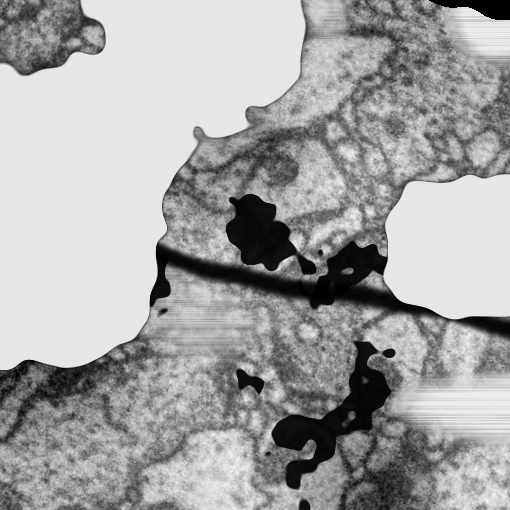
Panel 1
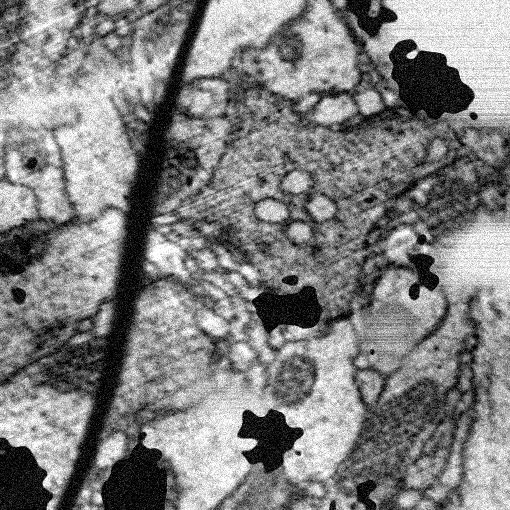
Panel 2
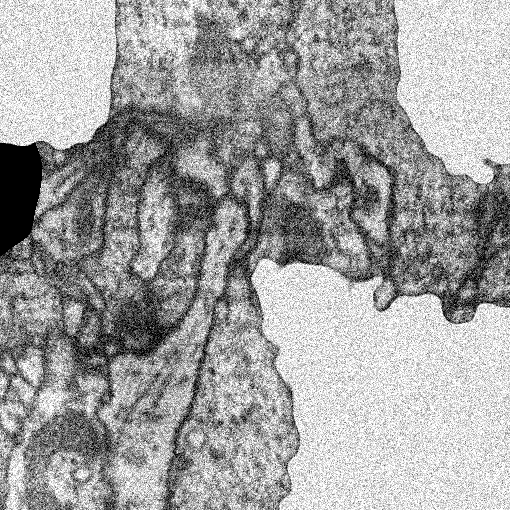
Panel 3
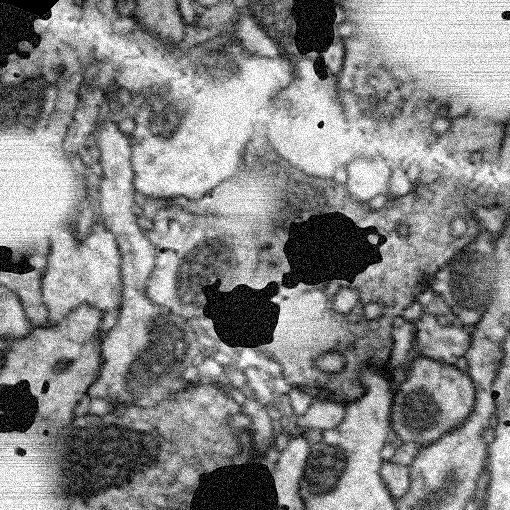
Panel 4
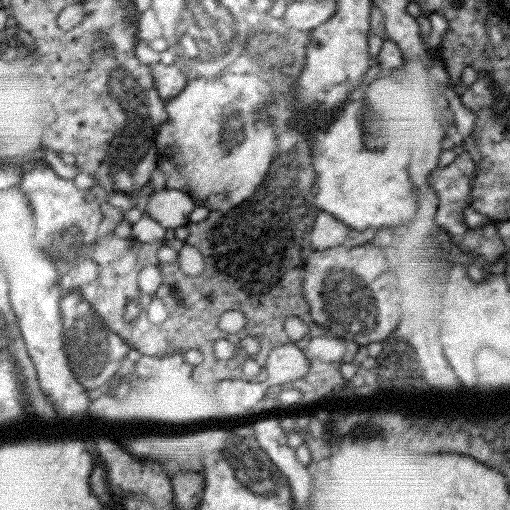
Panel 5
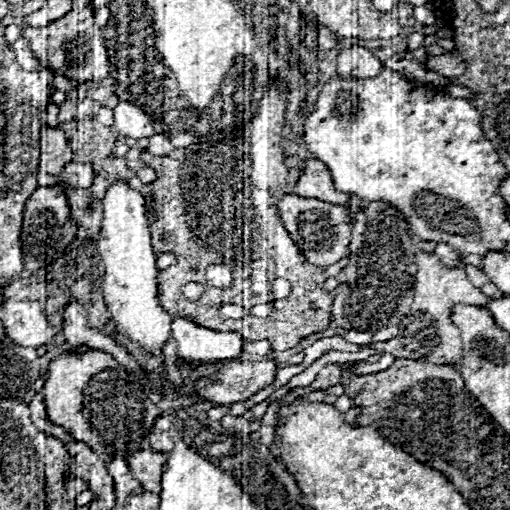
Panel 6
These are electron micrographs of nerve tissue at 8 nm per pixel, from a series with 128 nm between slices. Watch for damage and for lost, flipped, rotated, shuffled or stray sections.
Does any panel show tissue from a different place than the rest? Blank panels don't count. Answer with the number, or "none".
3

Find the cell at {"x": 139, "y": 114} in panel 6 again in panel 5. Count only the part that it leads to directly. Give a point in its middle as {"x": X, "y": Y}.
{"x": 171, "y": 208}

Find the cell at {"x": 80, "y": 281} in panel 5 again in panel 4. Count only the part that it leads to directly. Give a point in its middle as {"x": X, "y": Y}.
{"x": 494, "y": 220}

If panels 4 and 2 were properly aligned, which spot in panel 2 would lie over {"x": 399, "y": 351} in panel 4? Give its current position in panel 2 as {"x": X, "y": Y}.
{"x": 372, "y": 268}

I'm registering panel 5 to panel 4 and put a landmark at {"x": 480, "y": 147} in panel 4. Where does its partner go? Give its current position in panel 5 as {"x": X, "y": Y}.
{"x": 37, "y": 202}

